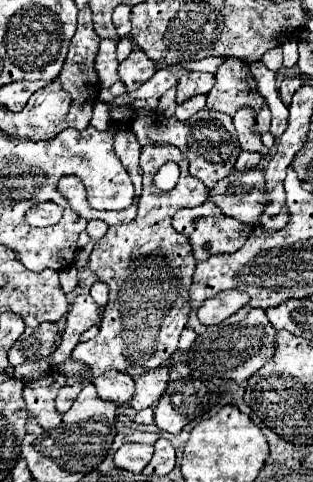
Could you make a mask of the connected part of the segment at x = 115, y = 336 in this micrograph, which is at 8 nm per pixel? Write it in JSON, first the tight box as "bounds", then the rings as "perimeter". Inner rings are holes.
{"bounds":[55,146,209,412],"perimeter":[[[145,146],[141,150],[143,194],[139,198],[137,218],[131,224],[111,226],[95,244],[89,268],[99,280],[109,284],[109,304],[105,308],[99,334],[93,340],[79,342],[71,354],[75,362],[89,366],[89,372],[73,374],[55,398],[55,408],[67,412],[75,398],[93,376],[109,370],[125,372],[133,378],[159,368],[177,348],[179,334],[189,316],[189,286],[197,260],[189,254],[189,240],[171,226],[171,218],[181,208],[201,206],[209,198],[209,188],[187,174],[187,160],[173,146]],[[173,160],[181,168],[181,180],[171,192],[163,192],[153,184],[157,170]]]}

